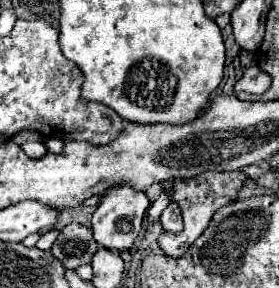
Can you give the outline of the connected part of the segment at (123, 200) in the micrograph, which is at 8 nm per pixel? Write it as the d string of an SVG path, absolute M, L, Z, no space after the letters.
M113 187L111 191L105 193L105 197L101 197L99 207L93 213L95 241L109 251L117 251L117 253L129 251L141 233L141 225L143 225L147 207L149 207L149 199L145 193L139 193L133 187Z

